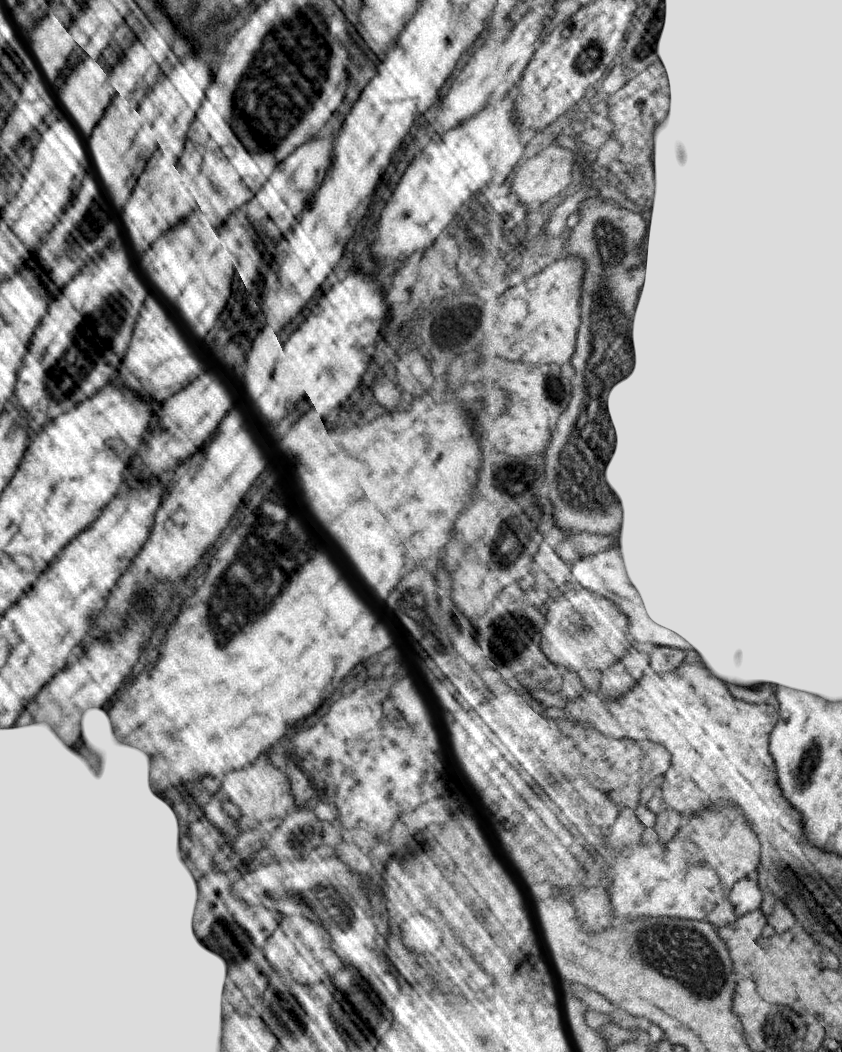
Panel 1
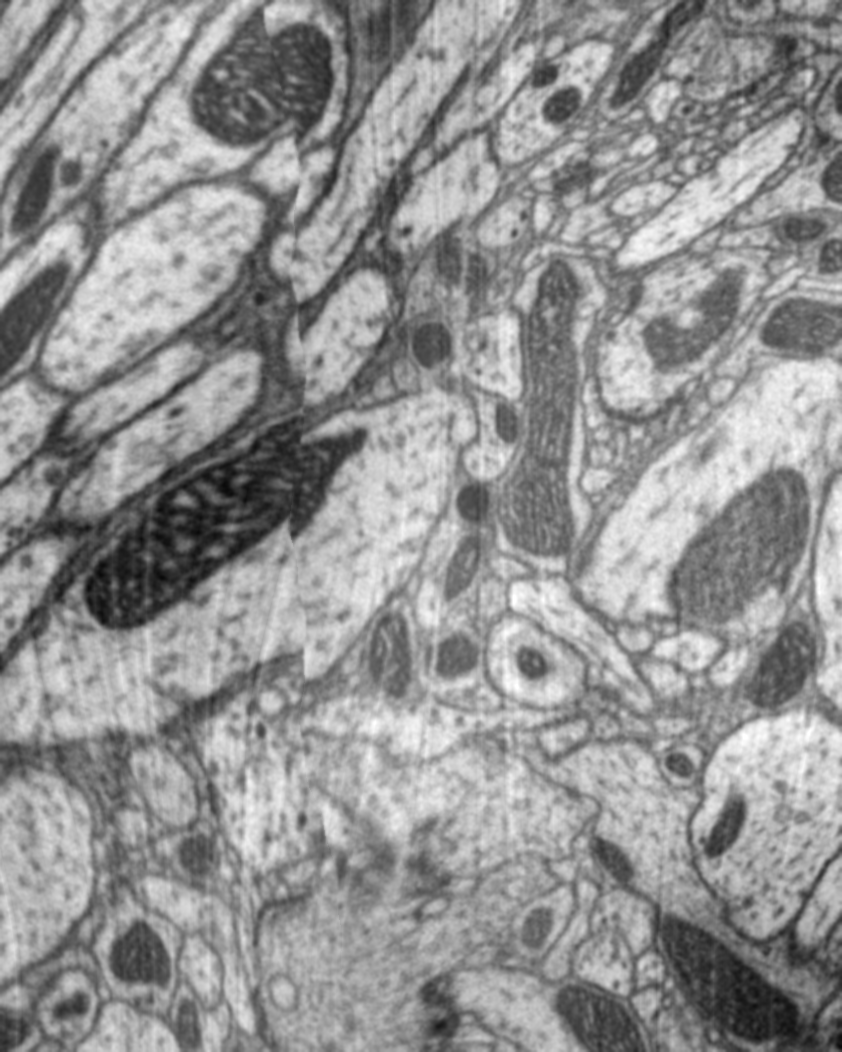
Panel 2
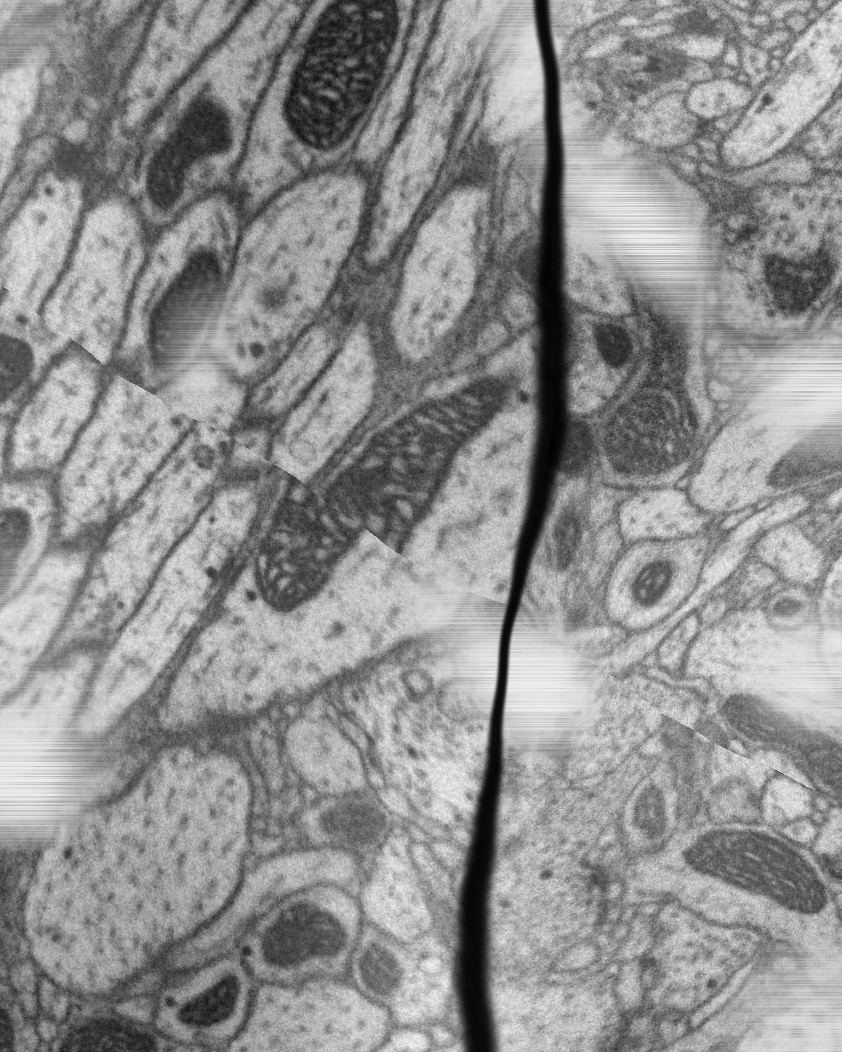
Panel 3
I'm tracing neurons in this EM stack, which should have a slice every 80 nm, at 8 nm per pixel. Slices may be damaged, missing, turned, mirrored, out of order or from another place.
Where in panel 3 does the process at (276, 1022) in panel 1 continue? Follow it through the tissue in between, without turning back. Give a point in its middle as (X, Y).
(409, 979)

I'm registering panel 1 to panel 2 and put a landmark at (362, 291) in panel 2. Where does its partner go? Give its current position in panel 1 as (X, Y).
(355, 284)

